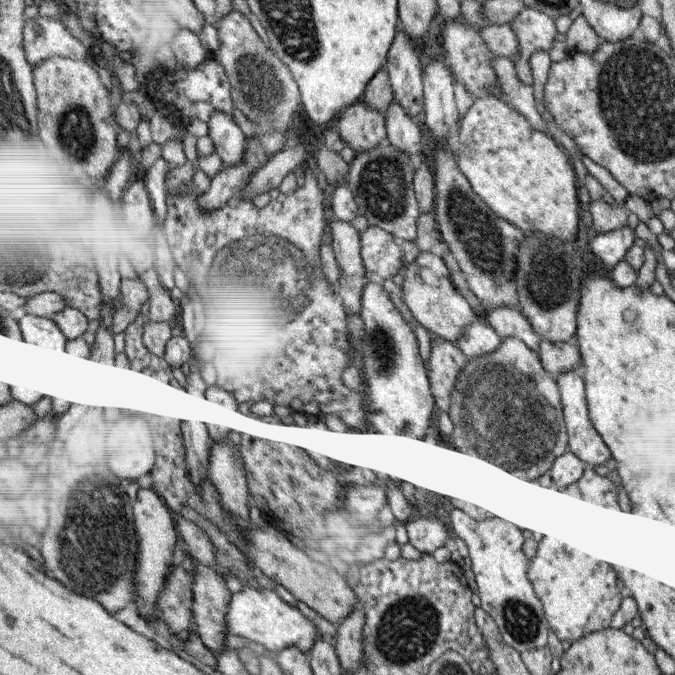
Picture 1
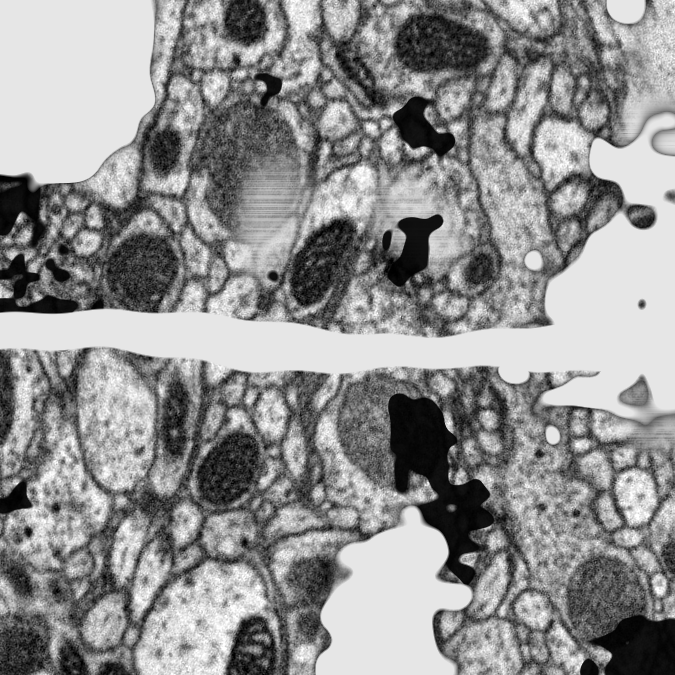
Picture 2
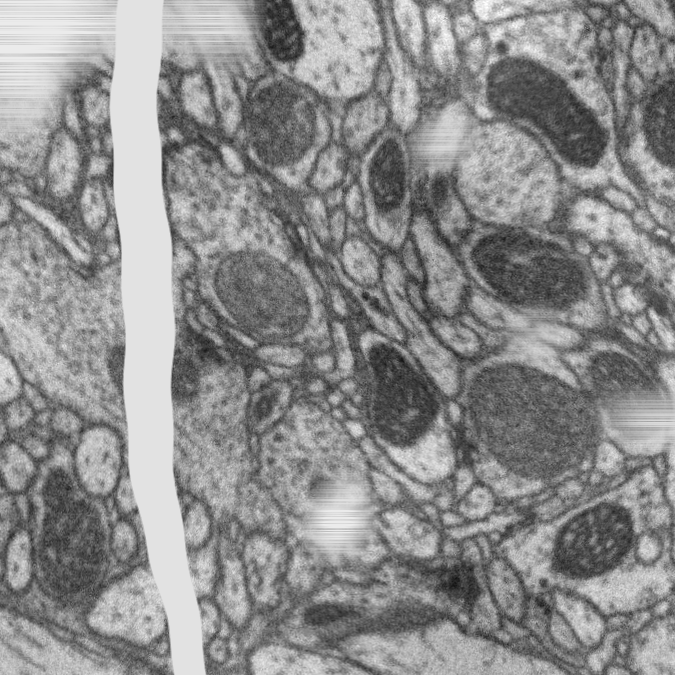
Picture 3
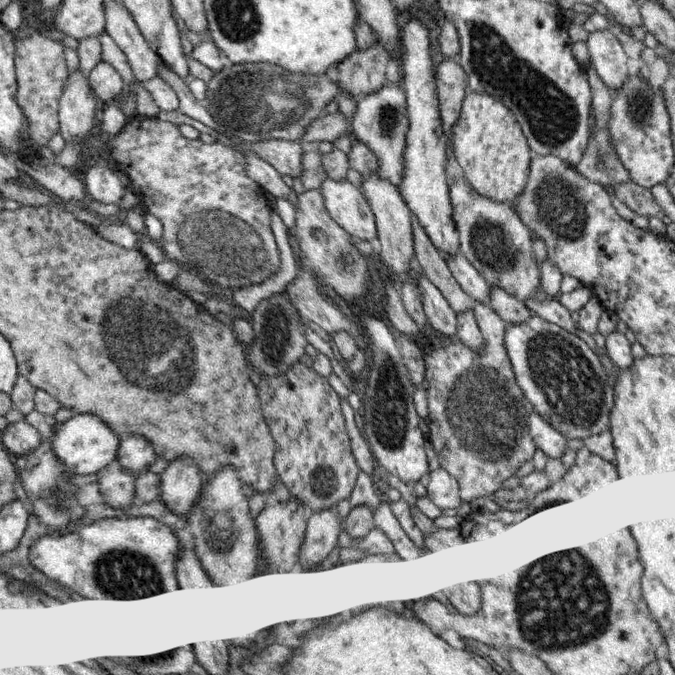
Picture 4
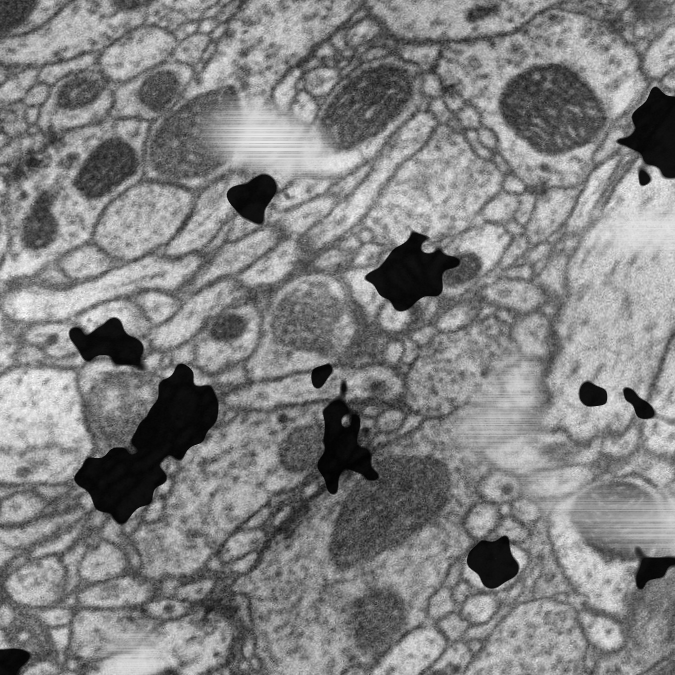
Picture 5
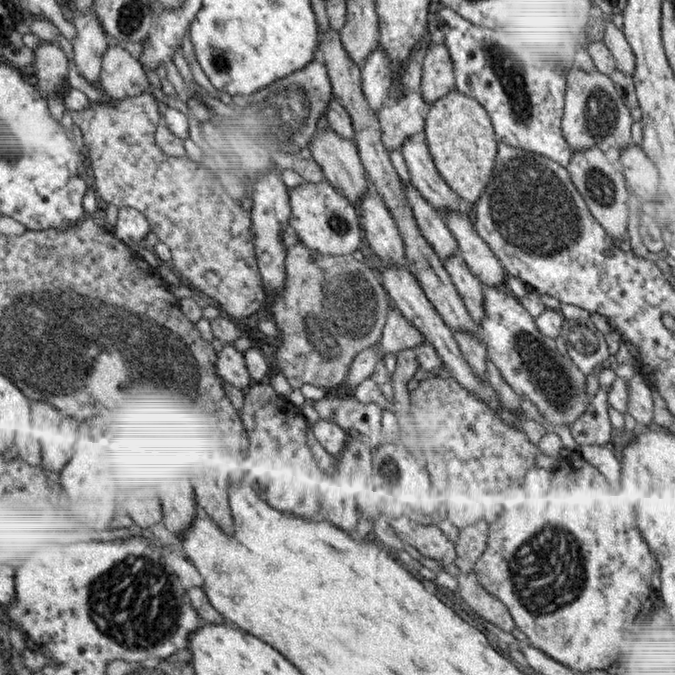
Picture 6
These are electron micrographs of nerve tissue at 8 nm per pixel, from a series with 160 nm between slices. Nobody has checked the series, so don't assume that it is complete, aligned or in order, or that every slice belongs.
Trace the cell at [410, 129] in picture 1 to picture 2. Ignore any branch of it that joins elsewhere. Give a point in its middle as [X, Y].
[187, 520]

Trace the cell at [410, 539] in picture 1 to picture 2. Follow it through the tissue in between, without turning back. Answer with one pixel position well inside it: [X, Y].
[337, 119]

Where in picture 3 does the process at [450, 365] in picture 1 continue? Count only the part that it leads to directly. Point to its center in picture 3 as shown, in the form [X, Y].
[437, 360]

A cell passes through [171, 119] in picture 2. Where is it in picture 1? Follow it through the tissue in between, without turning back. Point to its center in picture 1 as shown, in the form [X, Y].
[583, 442]

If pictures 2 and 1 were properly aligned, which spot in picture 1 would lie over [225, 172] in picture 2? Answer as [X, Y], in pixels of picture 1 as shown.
[521, 398]

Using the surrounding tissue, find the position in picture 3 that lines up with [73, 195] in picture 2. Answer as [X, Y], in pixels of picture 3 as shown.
[672, 318]

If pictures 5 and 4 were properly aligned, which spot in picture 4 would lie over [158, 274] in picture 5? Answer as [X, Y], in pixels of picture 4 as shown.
[424, 148]

